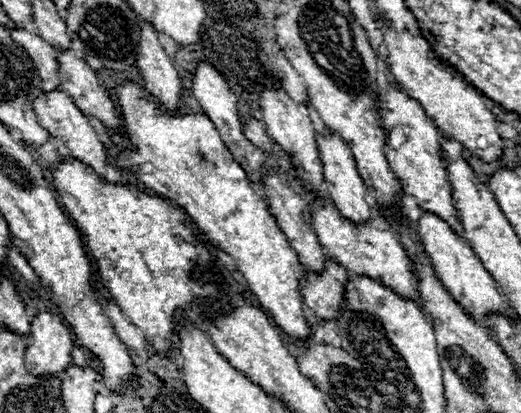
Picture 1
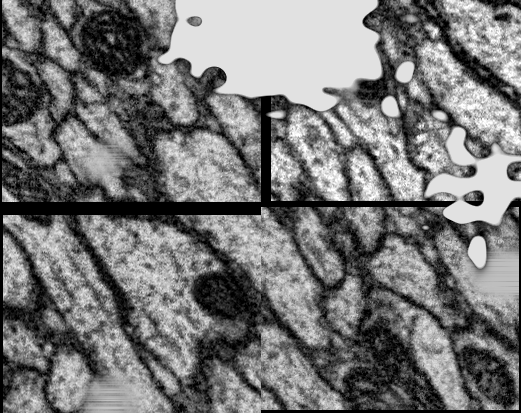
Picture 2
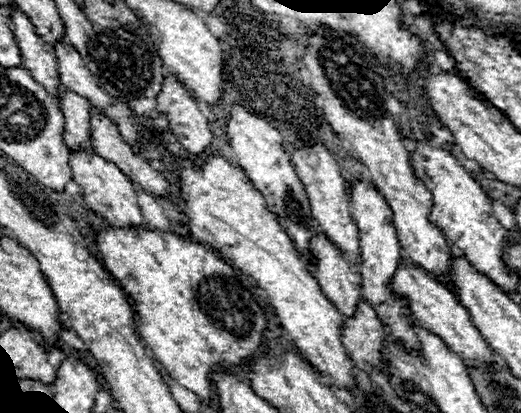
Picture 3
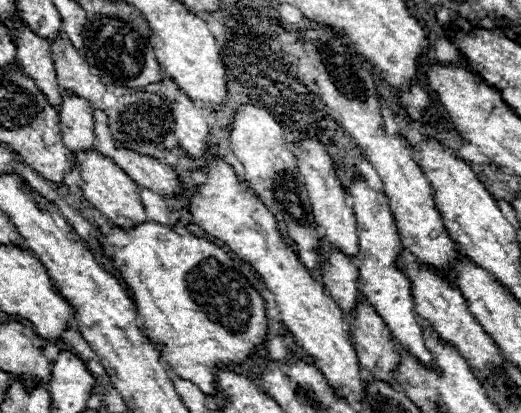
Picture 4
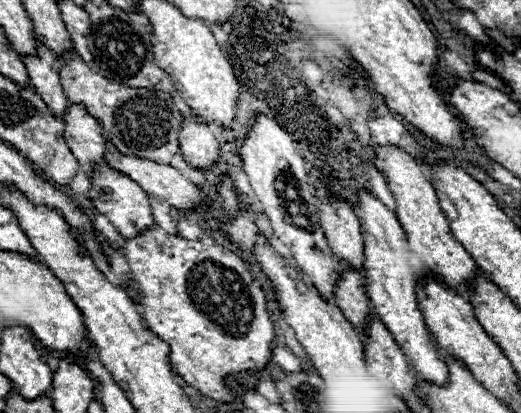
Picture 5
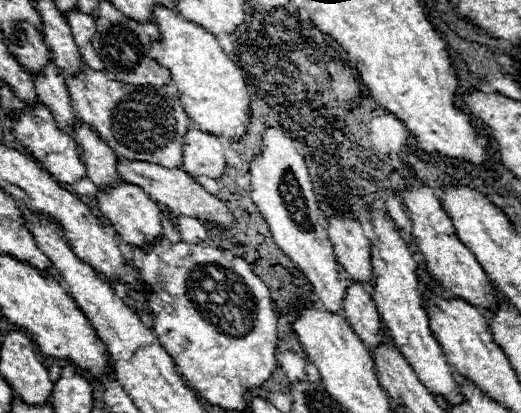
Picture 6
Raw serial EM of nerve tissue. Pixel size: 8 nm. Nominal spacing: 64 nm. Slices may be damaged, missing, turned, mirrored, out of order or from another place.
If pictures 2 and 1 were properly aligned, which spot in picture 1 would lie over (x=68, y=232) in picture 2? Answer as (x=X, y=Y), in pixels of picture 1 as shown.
(x=56, y=206)

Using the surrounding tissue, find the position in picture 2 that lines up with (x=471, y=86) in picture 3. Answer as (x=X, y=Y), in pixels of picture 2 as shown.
(x=472, y=64)

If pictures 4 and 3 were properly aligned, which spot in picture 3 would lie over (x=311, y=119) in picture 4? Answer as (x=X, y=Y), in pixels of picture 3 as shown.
(x=319, y=134)

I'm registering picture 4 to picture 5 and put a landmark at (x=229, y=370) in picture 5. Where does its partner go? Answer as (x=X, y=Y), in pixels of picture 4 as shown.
(x=229, y=370)

